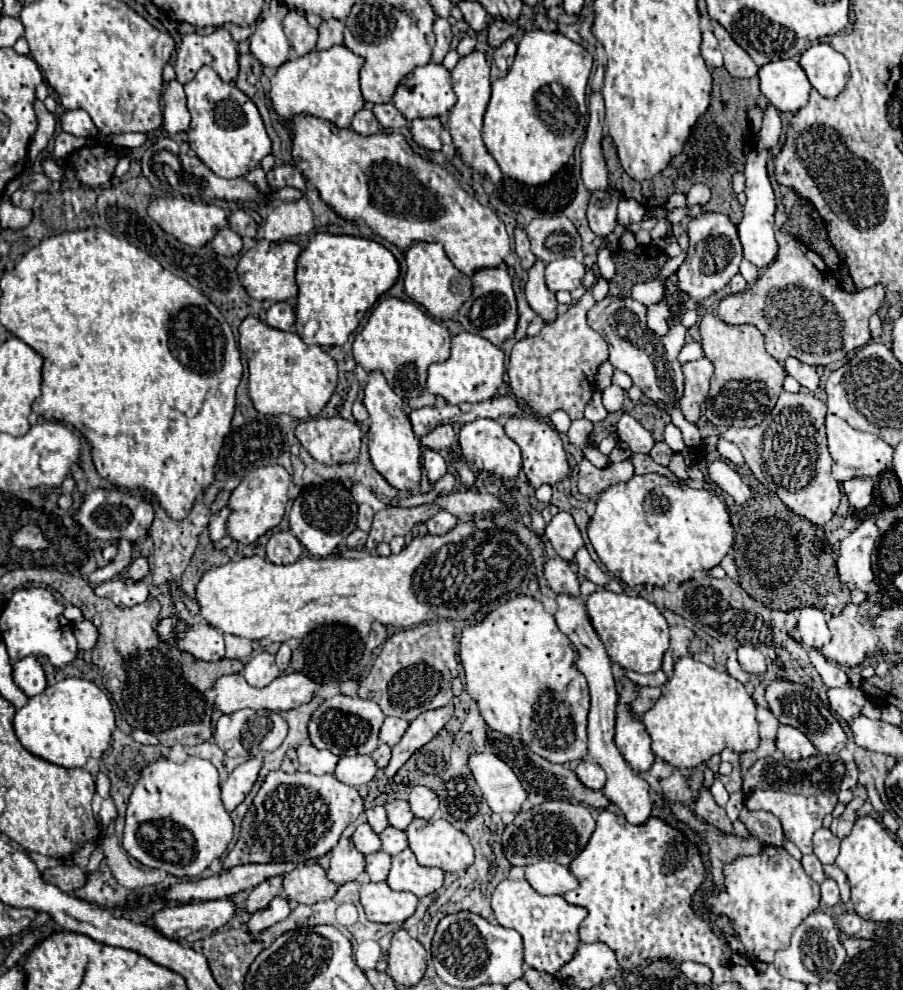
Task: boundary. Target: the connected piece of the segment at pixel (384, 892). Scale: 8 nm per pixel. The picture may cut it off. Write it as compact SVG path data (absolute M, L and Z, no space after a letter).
M368 882L360 888L360 904L370 922L402 924L414 914L418 898L412 892L394 892L386 882Z

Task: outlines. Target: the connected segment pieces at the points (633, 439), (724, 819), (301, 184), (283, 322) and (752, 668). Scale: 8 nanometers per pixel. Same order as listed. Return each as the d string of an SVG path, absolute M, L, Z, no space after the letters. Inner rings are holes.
M622 414L616 422L618 426L618 438L622 442L626 442L630 446L632 452L640 452L640 454L648 454L654 446L654 438L650 436L650 432L646 428L642 428L630 414Z
M704 786L700 788L700 794L698 794L696 802L694 802L694 812L698 814L698 818L706 820L708 824L714 824L718 830L722 830L722 832L732 832L732 822L730 822L730 818L726 816L726 810L720 808L720 806L714 802L710 790L706 790Z
M282 164L282 166L272 168L266 174L266 180L268 180L270 188L274 188L274 190L292 186L292 188L298 188L298 190L306 192L306 178L304 178L304 174L300 172L298 166L292 166L292 164Z
M276 302L268 308L266 312L266 320L264 320L270 328L276 330L292 330L294 326L294 306L290 302Z
M750 646L738 648L738 662L744 672L758 672L758 674L766 672L766 658L758 648Z

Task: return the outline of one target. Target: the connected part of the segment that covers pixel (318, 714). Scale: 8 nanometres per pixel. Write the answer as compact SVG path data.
M334 696L324 700L308 722L308 736L314 748L330 750L336 756L372 754L378 748L378 730L384 722L384 714L372 700L362 700L360 696Z

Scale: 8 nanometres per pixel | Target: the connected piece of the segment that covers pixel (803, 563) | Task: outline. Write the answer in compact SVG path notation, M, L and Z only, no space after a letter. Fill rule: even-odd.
M730 464L730 468L734 468L752 490L752 498L746 504L730 506L732 526L736 530L734 550L736 566L740 568L740 586L754 600L778 610L814 606L830 614L842 612L850 602L850 590L838 580L836 560L824 530L790 512L774 492L756 480L746 464Z

